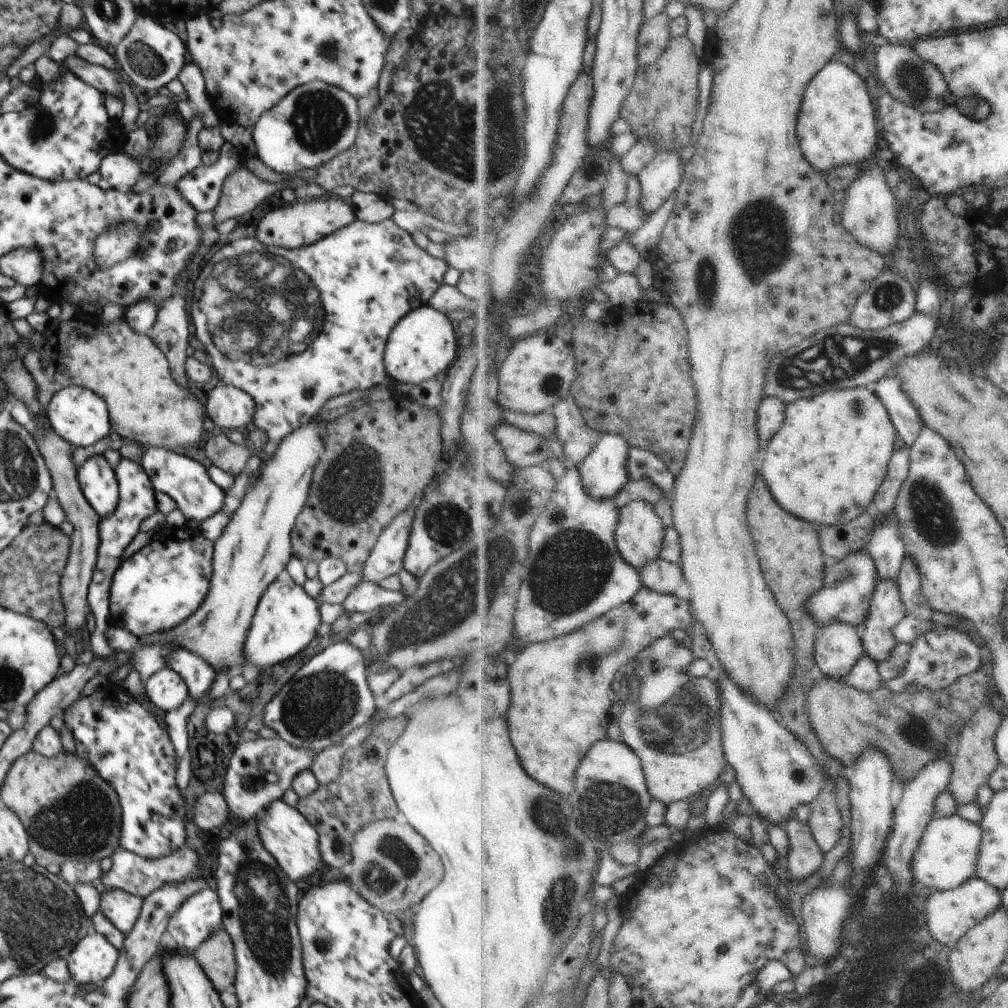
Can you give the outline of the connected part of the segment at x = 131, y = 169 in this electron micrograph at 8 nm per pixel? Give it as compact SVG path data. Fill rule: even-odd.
M116 151L102 160L98 171L111 188L126 191L140 179L141 165L138 159L124 151Z

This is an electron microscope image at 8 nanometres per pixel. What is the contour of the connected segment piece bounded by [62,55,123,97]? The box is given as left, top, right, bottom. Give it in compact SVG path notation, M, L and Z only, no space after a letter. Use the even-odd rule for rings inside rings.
M77 55L70 56L62 66L65 69L70 69L84 83L91 85L104 95L123 97L121 78L116 71L85 62Z

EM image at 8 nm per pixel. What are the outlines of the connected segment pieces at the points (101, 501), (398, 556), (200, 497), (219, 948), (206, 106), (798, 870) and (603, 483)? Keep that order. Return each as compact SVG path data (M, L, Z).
M103 455L92 456L77 469L77 480L88 505L100 519L115 514L120 498L117 479Z
M416 504L398 514L380 534L363 567L365 581L379 585L383 579L397 575L403 568L415 510Z
M148 447L143 450L140 464L148 474L155 491L169 495L186 520L202 523L224 510L222 507L227 494L212 482L204 460L195 461L193 456L188 458L166 448Z
M223 928L216 930L198 949L191 952L195 962L215 990L233 986L235 982L235 955L232 940Z
M188 60L188 64L182 68L182 71L177 77L184 85L187 101L192 106L195 115L200 117L205 128L216 128L222 124L219 117L216 116L212 109L211 102L208 101L205 81L199 69Z
M797 817L791 818L786 824L790 836L789 872L791 882L810 880L818 870L824 868L824 849L820 846L811 823L806 824Z
M605 434L598 448L579 466L588 494L600 500L617 499L628 486L632 445L624 436Z

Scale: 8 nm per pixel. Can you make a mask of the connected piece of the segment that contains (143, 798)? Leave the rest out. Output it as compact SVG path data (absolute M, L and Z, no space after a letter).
M109 684L98 688L93 694L86 697L78 698L72 706L70 706L64 713L63 718L66 727L73 735L75 743L75 752L80 759L91 763L94 771L98 774L101 780L104 780L115 792L121 807L121 836L119 837L119 847L135 853L142 857L159 858L166 857L173 851L186 846L186 832L185 823L189 807L186 804L185 796L176 784L176 752L175 748L169 738L166 729L162 729L159 722L153 715L145 710L145 706L141 705L130 693L115 684Z

